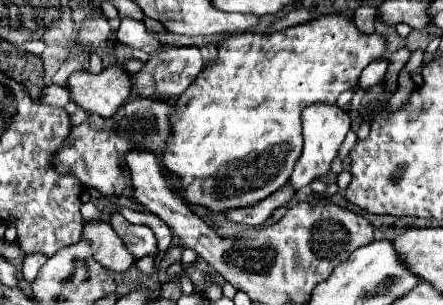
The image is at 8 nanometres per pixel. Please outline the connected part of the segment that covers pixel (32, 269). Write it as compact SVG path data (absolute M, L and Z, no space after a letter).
M28 254L28 256L22 260L20 278L26 280L26 282L32 282L44 262L46 262L46 256L42 256L42 254Z

